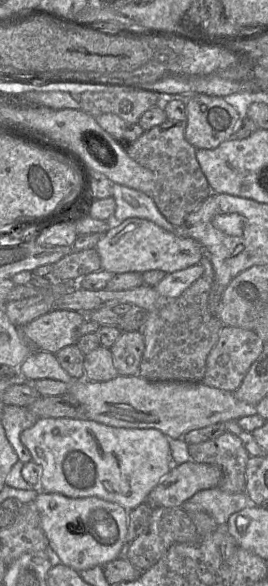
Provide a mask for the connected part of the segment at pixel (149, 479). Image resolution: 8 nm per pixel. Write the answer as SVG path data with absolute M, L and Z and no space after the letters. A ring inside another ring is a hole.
M39 418L32 427L24 430L21 433L20 440L23 443L23 445L30 451L30 454L32 456L31 461L35 462L36 464L38 464L42 467L42 475L41 475L39 487L33 487L33 488L39 488L39 491L46 492L46 493L62 494L62 495L70 497L70 498L97 497L97 498L100 498L100 499L103 499L103 500L106 500L106 501L109 501L109 502L117 503L120 506L122 506L123 508L125 508L127 511L130 511L130 510L136 508L137 506L139 506L140 504L145 503L147 496L150 493L150 491L158 484L158 482L161 480L161 478L164 477L173 466L172 455L171 455L170 446L169 446L169 439L161 431L156 430L156 429L117 428L117 427L108 426L108 425L105 425L105 424L102 424L102 423L99 423L99 422L96 422L96 421L83 420L83 419Z

